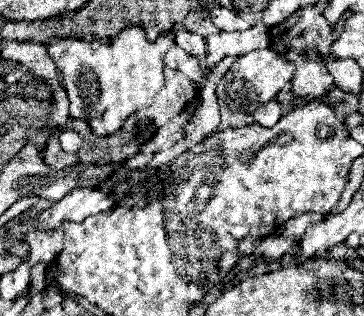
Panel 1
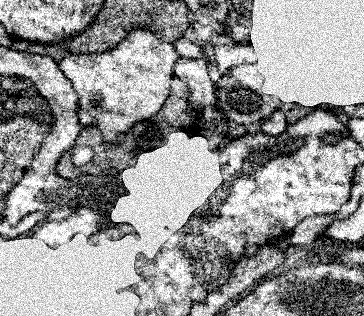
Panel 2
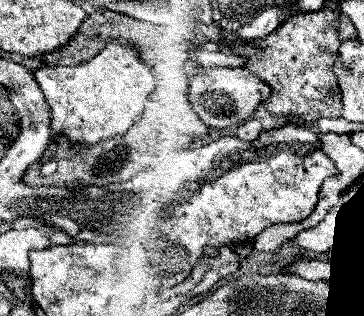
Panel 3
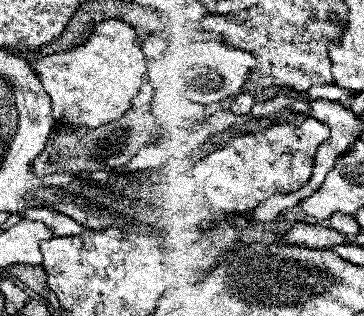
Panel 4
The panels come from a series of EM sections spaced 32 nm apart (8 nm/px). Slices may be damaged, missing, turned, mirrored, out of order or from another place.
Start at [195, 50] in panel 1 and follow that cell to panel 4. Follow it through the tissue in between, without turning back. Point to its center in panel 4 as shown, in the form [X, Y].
[155, 48]

